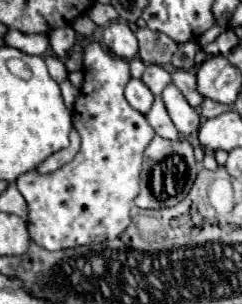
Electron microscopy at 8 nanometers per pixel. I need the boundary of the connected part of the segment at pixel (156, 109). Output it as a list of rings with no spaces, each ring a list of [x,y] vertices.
[[[155,98],[151,110],[145,114],[145,118],[153,126],[155,134],[159,134],[161,138],[167,138],[167,140],[177,140],[179,138],[179,132],[177,132],[175,124],[171,122],[161,98]]]

